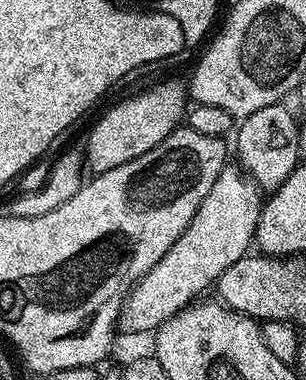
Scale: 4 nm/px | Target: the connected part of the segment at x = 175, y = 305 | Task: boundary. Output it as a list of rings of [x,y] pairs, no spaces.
[[[226,164],[222,172],[218,172],[218,180],[214,180],[214,185],[210,187],[210,192],[206,192],[206,200],[194,212],[190,224],[174,240],[170,246],[170,252],[142,276],[124,299],[124,306],[120,310],[119,329],[128,334],[144,334],[156,331],[163,322],[173,318],[182,308],[186,308],[190,303],[197,301],[201,297],[203,290],[211,291],[215,287],[216,281],[234,264],[239,258],[245,257],[249,253],[248,249],[253,249],[256,237],[256,225],[260,219],[260,208],[262,205],[262,191],[243,169],[236,164]]]

